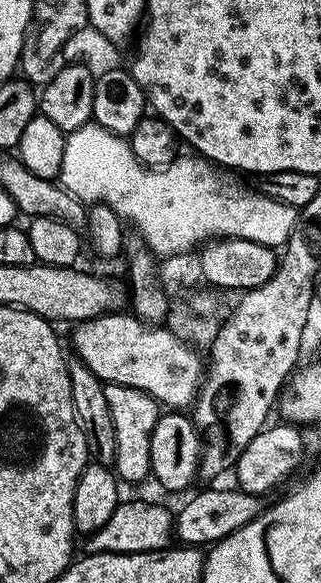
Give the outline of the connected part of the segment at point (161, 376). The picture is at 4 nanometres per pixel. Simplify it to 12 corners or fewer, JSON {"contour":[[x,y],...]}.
{"contour":[[128,311],[79,322],[100,381],[176,411],[195,402],[201,354]]}

